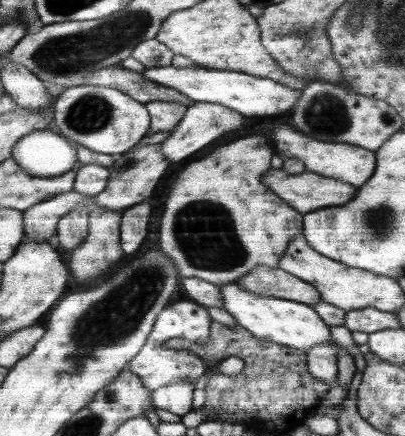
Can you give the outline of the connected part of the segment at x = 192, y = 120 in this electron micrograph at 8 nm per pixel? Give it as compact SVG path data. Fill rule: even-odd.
M195 102L188 108L187 114L173 129L168 139L160 144L160 150L164 152L164 156L170 163L177 163L177 161L183 161L185 157L189 157L193 153L198 153L199 149L207 147L209 143L223 137L225 133L237 131L241 127L243 127L243 114L219 103Z

